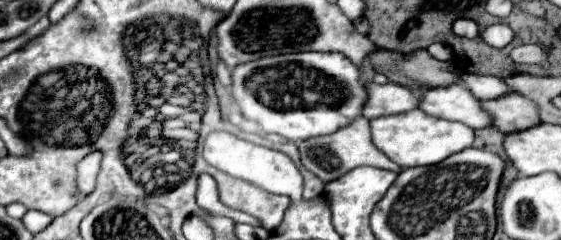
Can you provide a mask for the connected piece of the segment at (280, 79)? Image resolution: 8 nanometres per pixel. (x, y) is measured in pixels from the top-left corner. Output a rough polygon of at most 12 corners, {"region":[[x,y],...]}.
{"region":[[342,53],[232,69],[246,119],[294,143],[362,115],[366,83]]}

